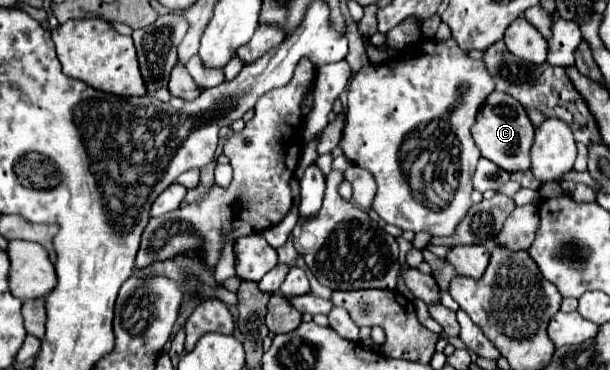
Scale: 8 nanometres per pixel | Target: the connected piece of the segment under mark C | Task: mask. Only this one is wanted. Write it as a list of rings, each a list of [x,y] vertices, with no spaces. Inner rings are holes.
[[[494,91],[482,107],[476,125],[472,127],[472,137],[484,159],[490,159],[500,169],[514,173],[530,169],[530,147],[534,143],[534,131],[536,129],[528,119],[526,109],[514,97]]]

